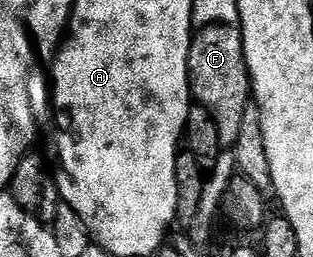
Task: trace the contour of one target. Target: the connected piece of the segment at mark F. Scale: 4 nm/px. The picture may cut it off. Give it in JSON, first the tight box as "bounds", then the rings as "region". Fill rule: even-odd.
{"bounds":[190,25,252,147],"region":[[[237,25],[203,26],[193,35],[190,43],[190,92],[193,101],[208,108],[212,120],[216,120],[223,147],[237,147],[238,137],[244,128],[244,114],[252,104],[250,69],[246,66],[246,43],[243,42],[242,31]]]}

